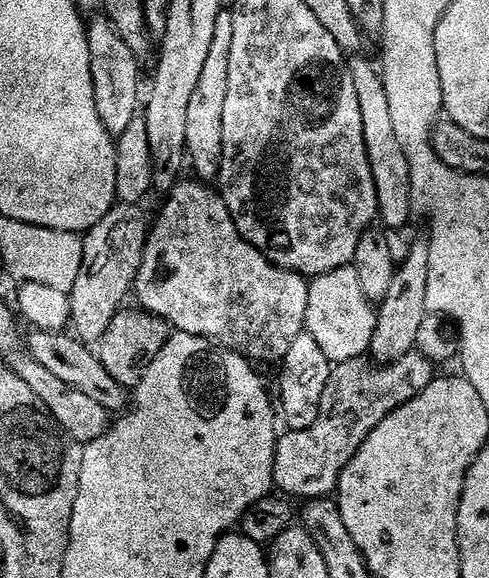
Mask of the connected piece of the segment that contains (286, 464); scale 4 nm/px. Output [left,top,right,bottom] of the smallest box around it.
[273,351,434,499]

